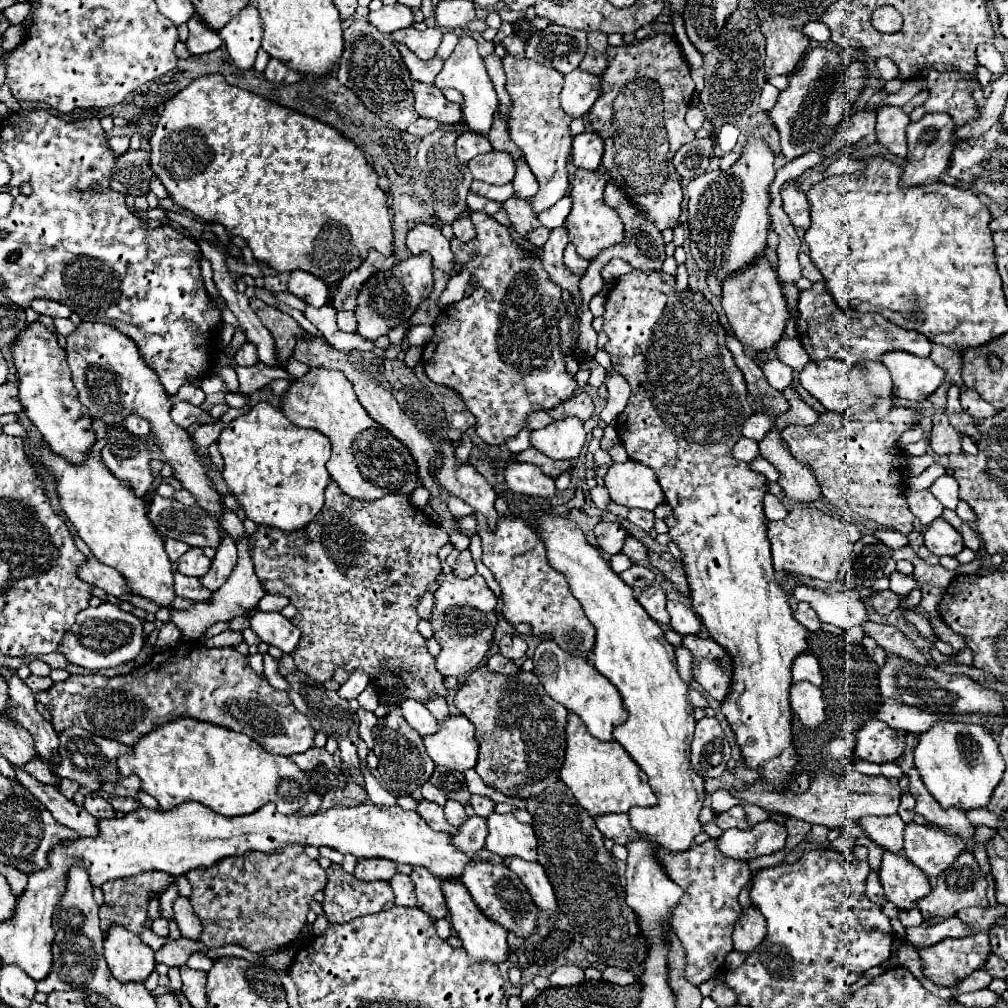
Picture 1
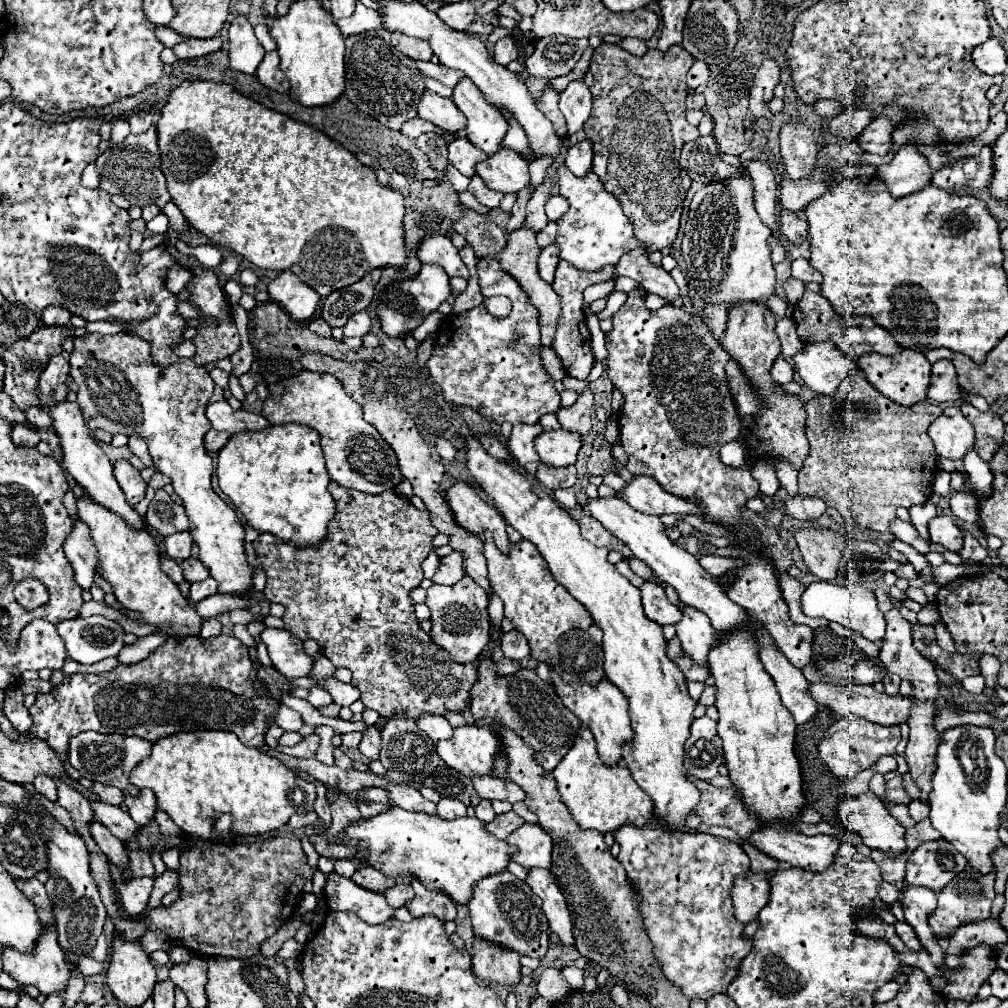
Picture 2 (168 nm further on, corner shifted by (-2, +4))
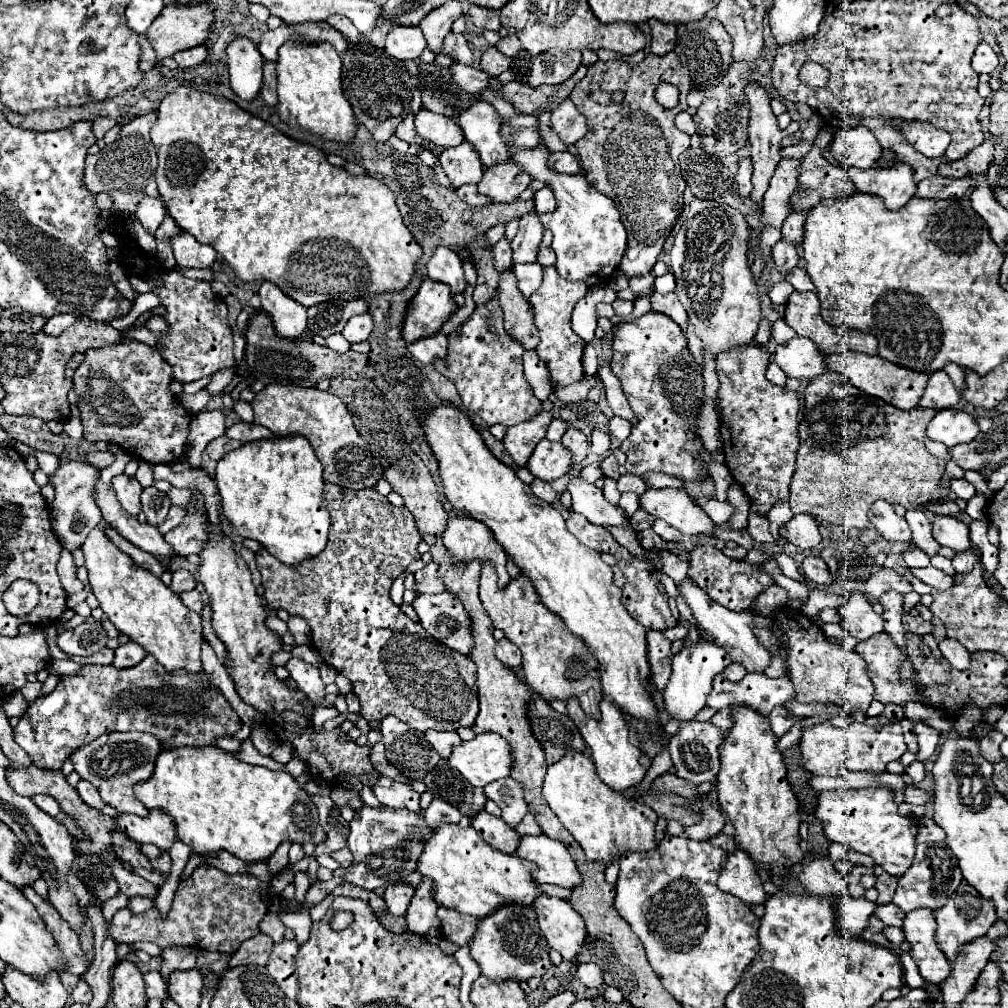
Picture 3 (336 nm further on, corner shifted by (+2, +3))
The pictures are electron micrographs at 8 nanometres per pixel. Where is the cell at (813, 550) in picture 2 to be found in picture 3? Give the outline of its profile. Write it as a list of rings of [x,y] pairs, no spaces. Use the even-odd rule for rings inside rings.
[[[806,557],[802,563],[802,571],[804,571],[806,579],[810,579],[816,585],[830,585],[832,583],[830,571],[820,557]]]

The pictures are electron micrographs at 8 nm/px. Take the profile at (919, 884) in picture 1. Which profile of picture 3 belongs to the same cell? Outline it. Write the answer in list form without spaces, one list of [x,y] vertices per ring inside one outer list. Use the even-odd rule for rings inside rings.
[[[914,909],[906,913],[902,931],[906,935],[906,941],[912,945],[910,955],[916,961],[922,977],[938,985],[950,975],[950,961],[946,961],[946,957],[942,957],[942,951],[936,947],[936,921],[932,913],[934,911],[930,909]]]

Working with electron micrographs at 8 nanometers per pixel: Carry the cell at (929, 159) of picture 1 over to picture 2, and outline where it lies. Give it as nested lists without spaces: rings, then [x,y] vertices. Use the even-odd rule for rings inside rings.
[[[906,144],[898,150],[890,164],[876,168],[876,176],[888,186],[894,198],[904,198],[926,188],[930,184],[932,170],[918,148]]]

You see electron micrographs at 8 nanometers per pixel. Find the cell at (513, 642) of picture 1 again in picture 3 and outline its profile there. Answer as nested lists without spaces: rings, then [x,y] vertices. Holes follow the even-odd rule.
[[[500,639],[500,641],[496,643],[496,657],[498,657],[504,665],[508,665],[508,667],[512,667],[512,669],[516,669],[516,667],[520,665],[520,659],[522,659],[522,655],[518,653],[518,647],[516,647],[512,641],[506,641],[506,639]]]

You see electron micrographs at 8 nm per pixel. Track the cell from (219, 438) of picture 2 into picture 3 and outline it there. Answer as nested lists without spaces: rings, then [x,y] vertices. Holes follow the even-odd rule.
[[[220,435],[220,437],[212,439],[212,441],[206,445],[206,453],[208,453],[208,457],[210,457],[210,459],[218,461],[224,453],[228,453],[230,449],[238,449],[240,445],[242,445],[240,441],[234,441],[234,439],[226,437],[226,435]]]

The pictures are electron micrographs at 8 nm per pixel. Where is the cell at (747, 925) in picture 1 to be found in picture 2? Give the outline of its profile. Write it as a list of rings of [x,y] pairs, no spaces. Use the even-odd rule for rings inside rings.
[[[748,870],[734,880],[734,888],[730,892],[734,904],[734,916],[738,922],[748,924],[758,916],[758,912],[770,900],[770,880],[768,874],[758,874]]]

